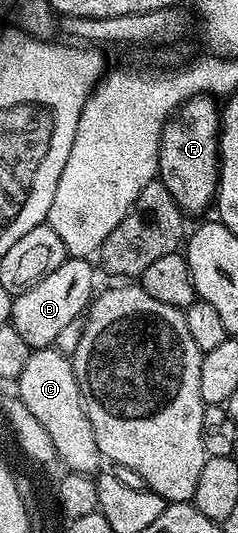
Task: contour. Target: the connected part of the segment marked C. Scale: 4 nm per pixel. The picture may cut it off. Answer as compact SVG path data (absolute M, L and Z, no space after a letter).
M32 350L25 369L17 380L19 399L41 420L45 432L49 432L49 440L53 440L55 457L67 465L68 471L76 474L94 475L100 469L101 455L97 448L97 440L93 436L93 428L89 424L89 416L83 407L83 397L77 384L77 376L71 367L71 359L59 350Z

